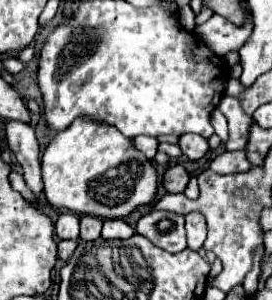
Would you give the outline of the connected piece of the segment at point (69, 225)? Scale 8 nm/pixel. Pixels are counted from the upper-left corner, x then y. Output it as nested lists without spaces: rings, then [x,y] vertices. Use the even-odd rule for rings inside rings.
[[[63,213],[57,223],[55,223],[55,235],[65,241],[65,239],[79,239],[79,217],[73,213]]]

